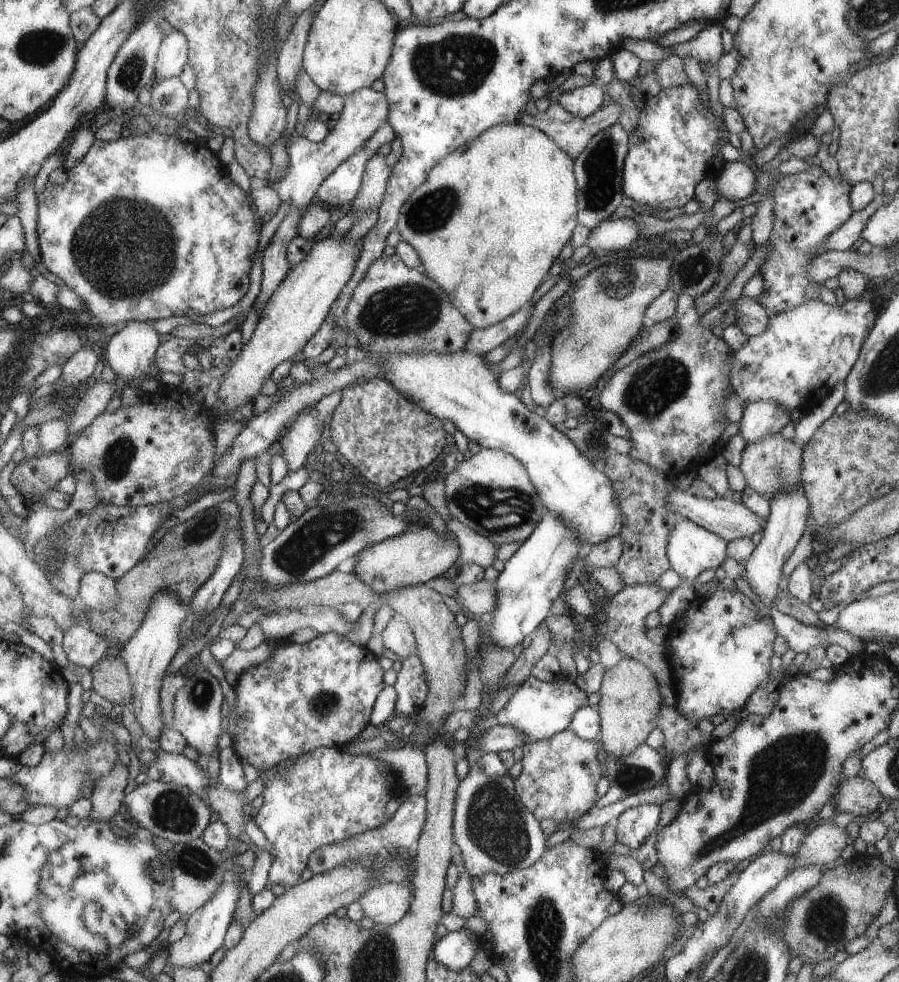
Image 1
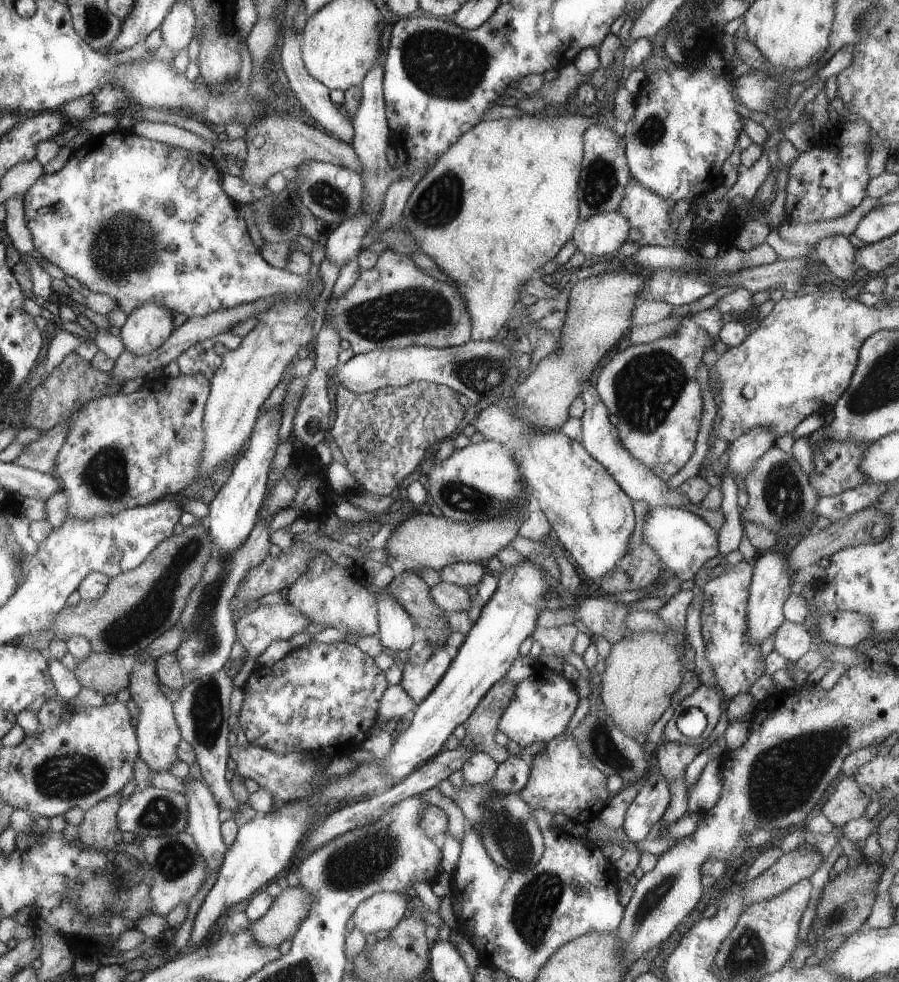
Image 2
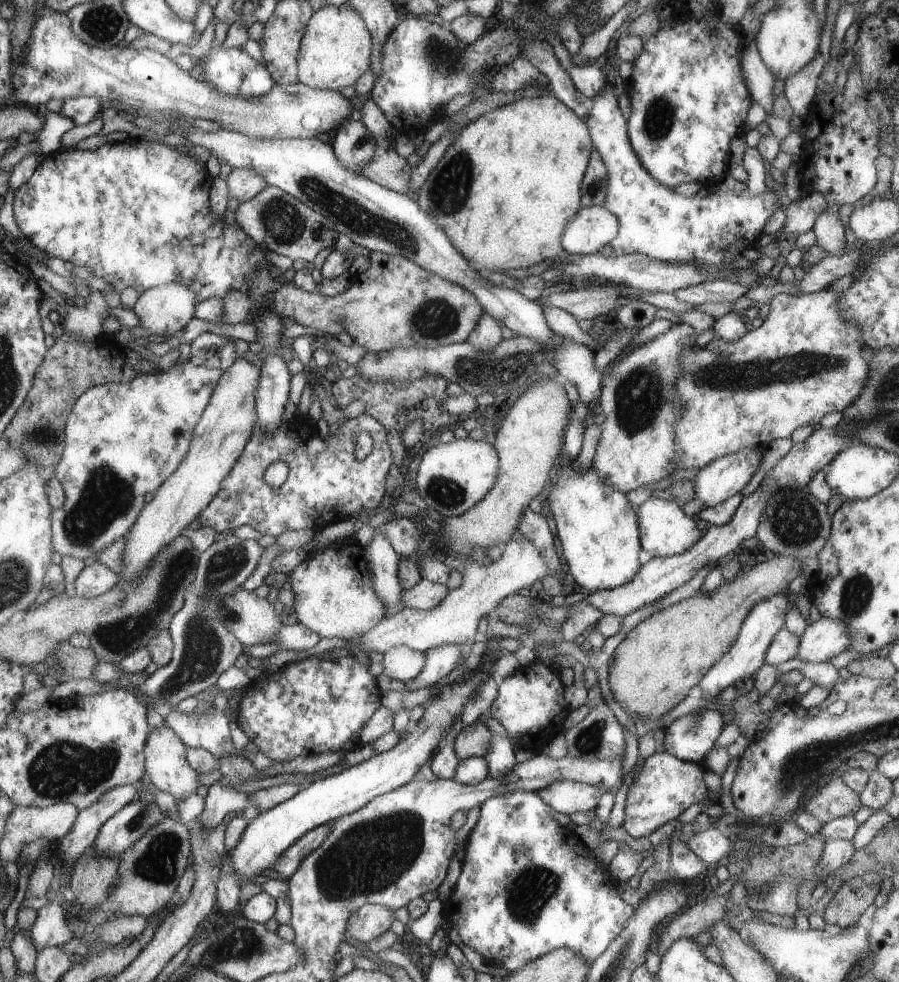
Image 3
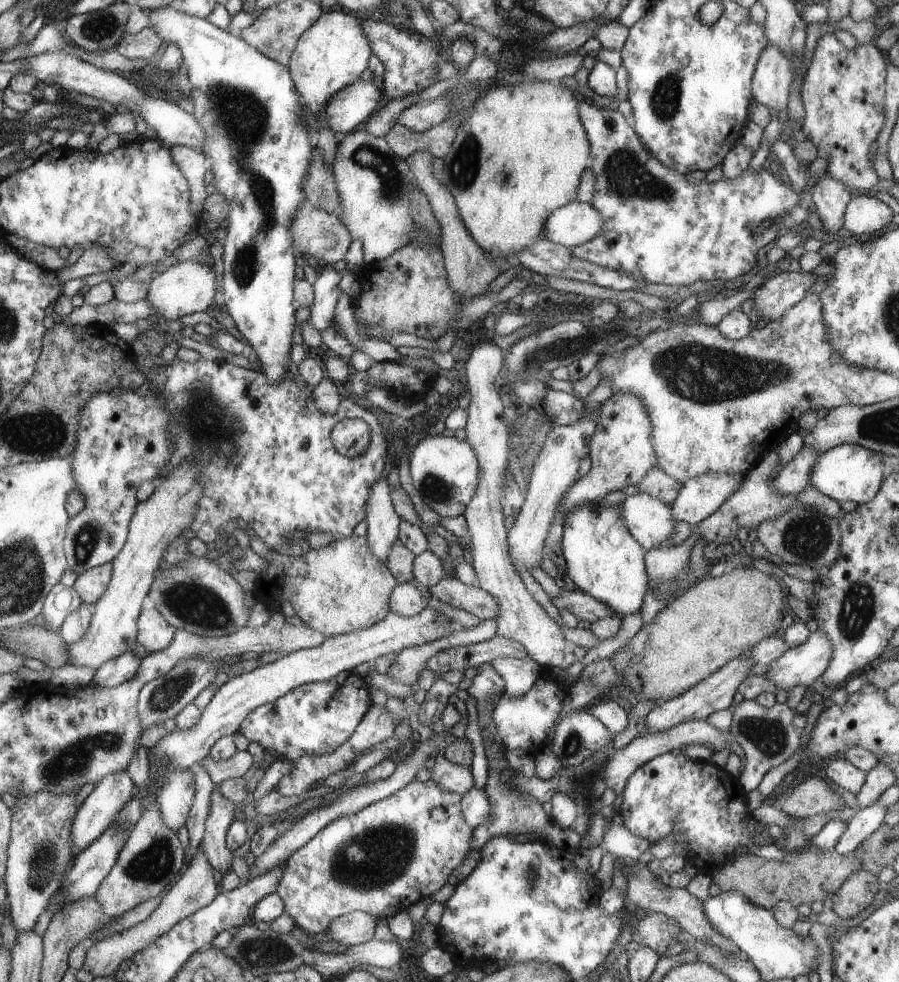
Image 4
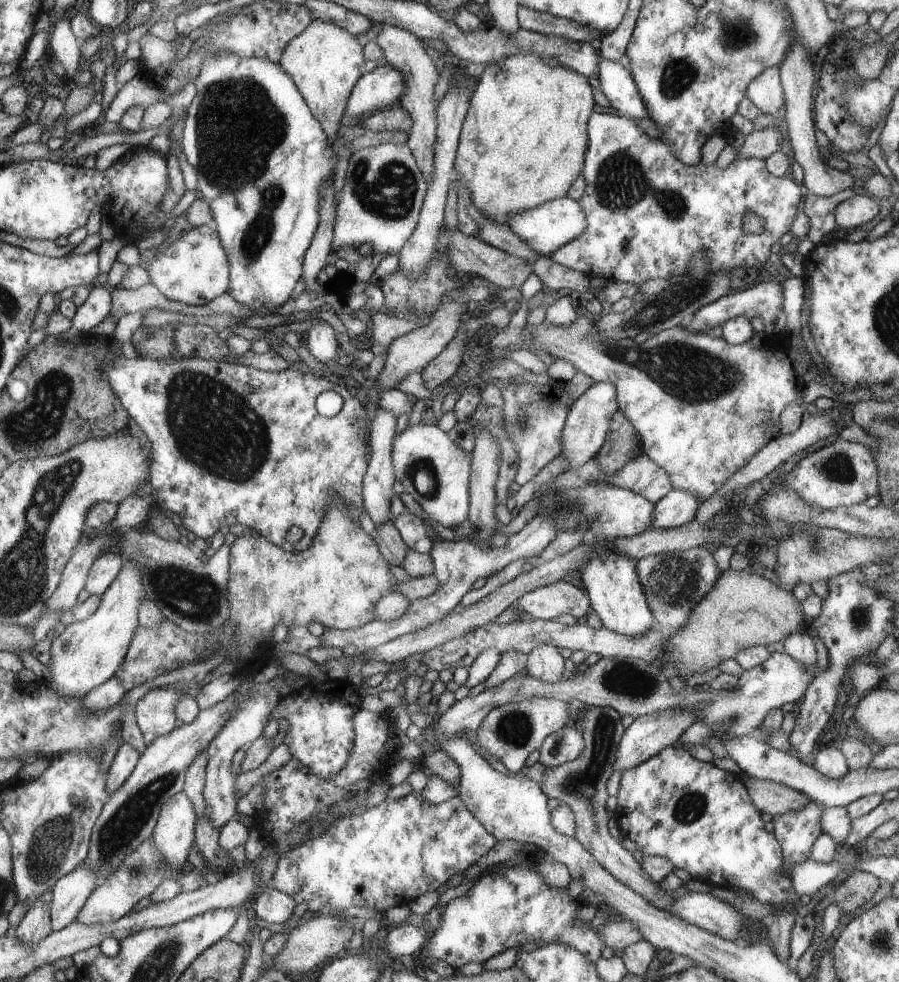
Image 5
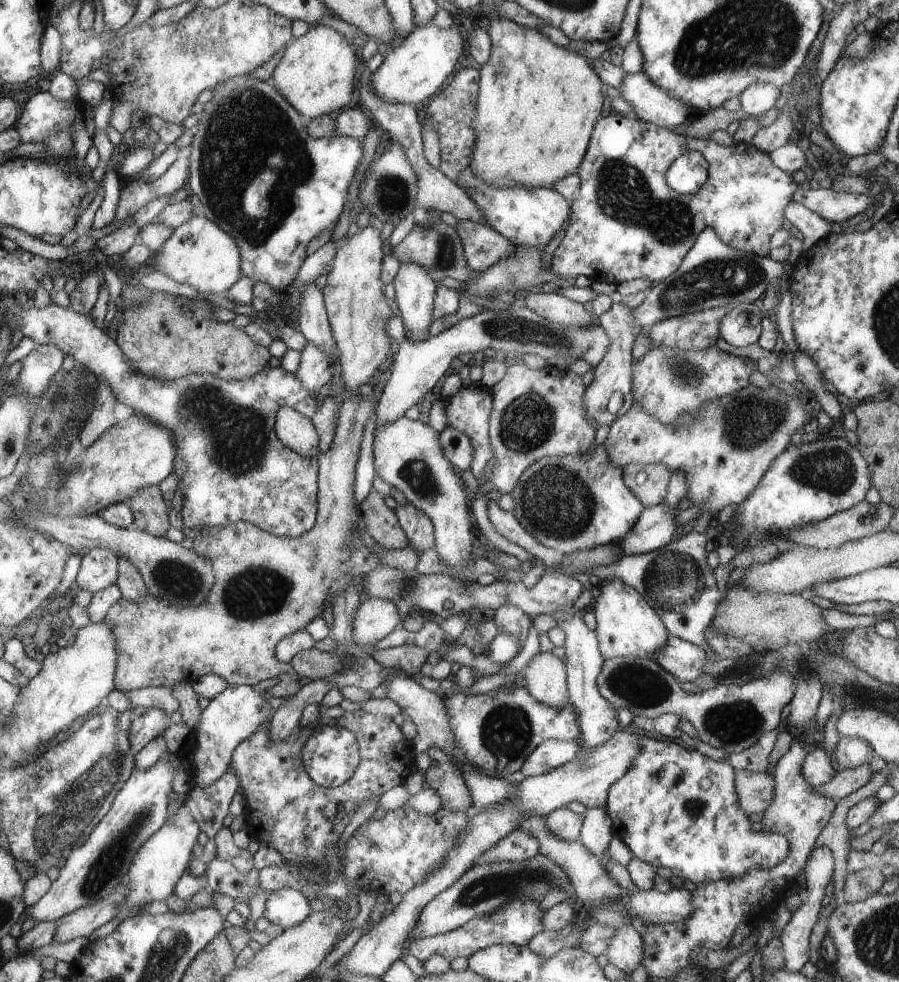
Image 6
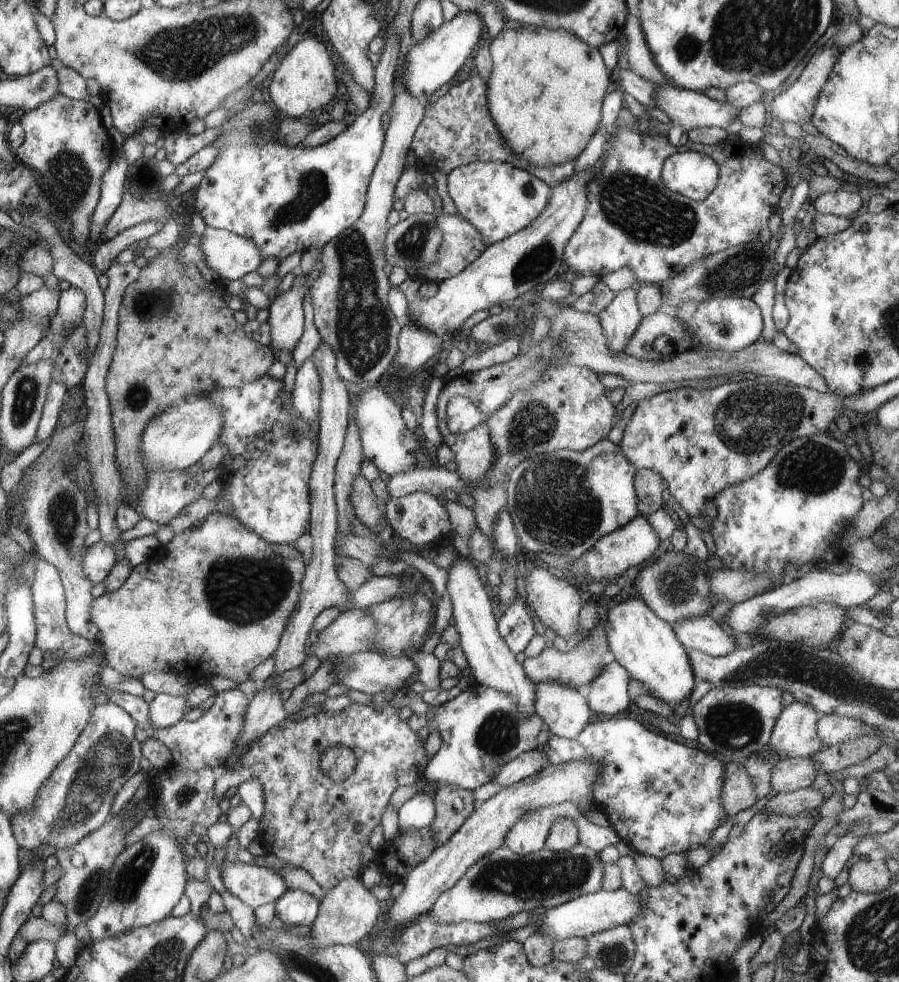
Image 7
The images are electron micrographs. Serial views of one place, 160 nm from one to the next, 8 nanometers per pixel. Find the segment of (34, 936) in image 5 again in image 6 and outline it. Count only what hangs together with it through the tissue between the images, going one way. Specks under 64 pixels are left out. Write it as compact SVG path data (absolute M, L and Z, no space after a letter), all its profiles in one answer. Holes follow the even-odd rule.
M165 756L147 769L136 768L114 800L112 810L97 824L86 842L70 852L58 878L51 882L50 891L36 905L26 908L27 919L33 919L36 924L62 919L80 908L101 902L120 884L126 883L138 849L169 819L172 780L174 766Z

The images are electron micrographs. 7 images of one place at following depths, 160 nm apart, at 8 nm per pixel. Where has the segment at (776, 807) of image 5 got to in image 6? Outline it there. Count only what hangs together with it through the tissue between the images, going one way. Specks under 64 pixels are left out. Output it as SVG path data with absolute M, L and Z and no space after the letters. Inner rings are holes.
M736 770L737 793L746 814L764 812L775 797L775 780L770 773Z

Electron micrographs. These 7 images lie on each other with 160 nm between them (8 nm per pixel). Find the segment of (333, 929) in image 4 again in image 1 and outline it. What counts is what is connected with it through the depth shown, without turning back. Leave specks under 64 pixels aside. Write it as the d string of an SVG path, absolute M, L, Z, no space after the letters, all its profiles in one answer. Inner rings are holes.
M382 883L366 891L358 901L364 916L375 923L391 925L398 922L408 911L413 897L407 883Z

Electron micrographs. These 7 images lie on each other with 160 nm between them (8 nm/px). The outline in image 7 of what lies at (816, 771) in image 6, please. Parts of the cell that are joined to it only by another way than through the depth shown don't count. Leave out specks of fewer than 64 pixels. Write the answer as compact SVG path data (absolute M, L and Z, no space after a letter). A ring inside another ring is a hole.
M784 757L773 766L771 787L777 793L791 793L812 785L818 774L810 757Z

